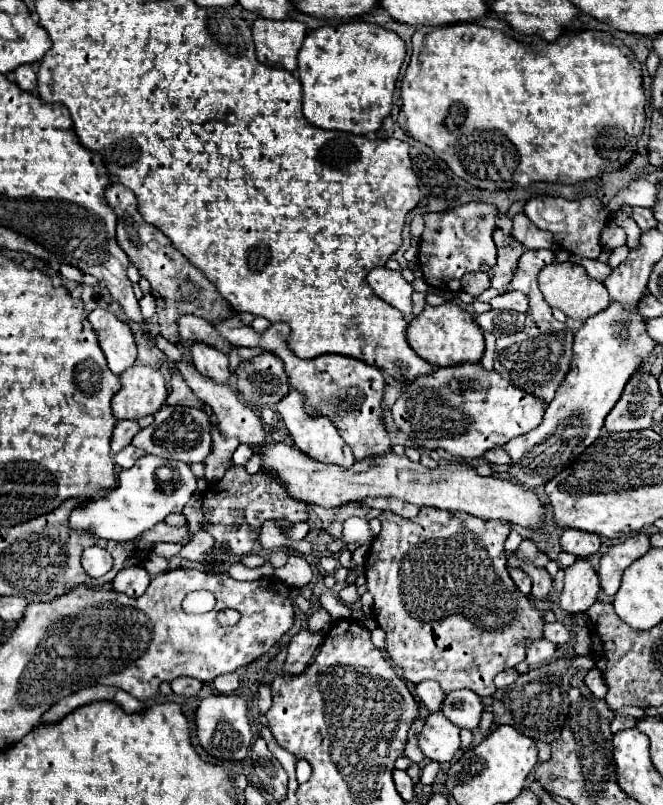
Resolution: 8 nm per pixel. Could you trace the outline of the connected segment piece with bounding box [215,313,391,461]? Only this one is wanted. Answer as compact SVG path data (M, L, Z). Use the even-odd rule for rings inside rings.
M233 313L233 321L225 321L225 325L215 325L215 329L235 347L265 347L273 355L281 357L285 363L285 373L289 377L289 385L305 397L305 413L311 417L329 417L337 427L341 439L353 449L357 461L391 453L391 441L381 421L381 401L385 393L385 379L381 369L345 355L321 355L315 359L299 359L285 345L285 337L289 337L287 325L271 325L263 335L259 335L253 331L253 327L243 325L239 315Z

